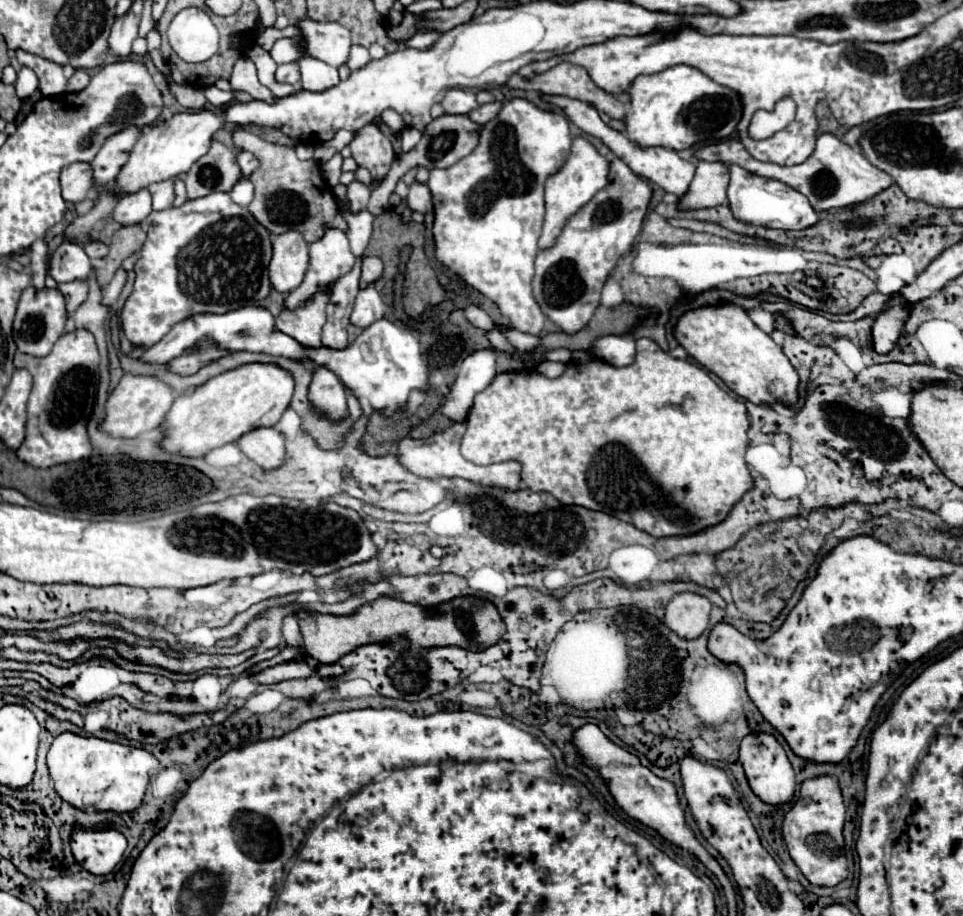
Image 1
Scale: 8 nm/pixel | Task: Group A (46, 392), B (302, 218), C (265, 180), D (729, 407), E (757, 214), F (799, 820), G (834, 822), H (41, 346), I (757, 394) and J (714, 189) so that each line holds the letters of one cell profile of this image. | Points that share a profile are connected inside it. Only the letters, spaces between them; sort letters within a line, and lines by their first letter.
A
B C
D
E
F G
H
I
J

